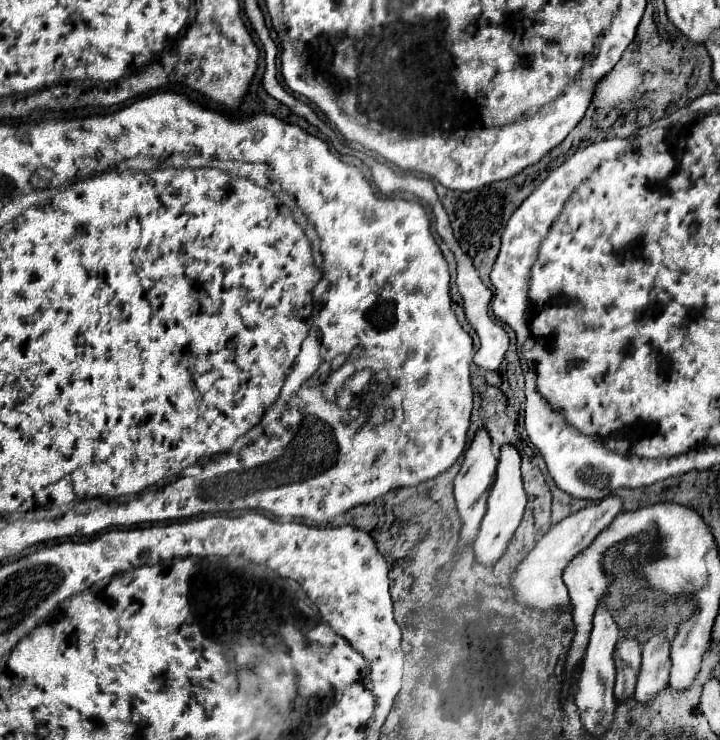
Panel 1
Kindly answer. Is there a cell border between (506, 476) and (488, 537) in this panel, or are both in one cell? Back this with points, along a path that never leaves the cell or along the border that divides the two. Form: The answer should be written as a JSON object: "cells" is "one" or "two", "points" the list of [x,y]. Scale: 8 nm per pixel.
{"cells":"one","points":[[493,530]]}

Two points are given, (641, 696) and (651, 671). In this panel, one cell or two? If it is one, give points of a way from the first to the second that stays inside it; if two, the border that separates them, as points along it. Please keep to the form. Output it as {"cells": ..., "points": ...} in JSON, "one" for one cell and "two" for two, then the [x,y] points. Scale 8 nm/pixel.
{"cells":"one","points":[[648,684]]}

